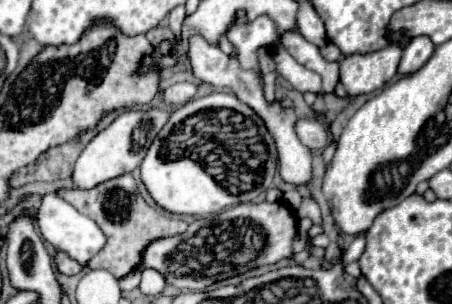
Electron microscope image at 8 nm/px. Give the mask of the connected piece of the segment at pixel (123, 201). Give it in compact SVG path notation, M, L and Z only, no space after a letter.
M122 174L122 176L112 178L92 190L70 190L70 192L60 190L58 196L62 196L66 202L70 202L76 210L82 210L82 214L90 216L102 228L102 232L108 236L108 244L104 246L104 250L100 250L90 260L88 266L112 270L112 274L116 278L126 276L128 272L132 272L138 266L140 254L148 242L152 242L156 238L182 234L188 228L188 224L184 220L162 216L160 212L150 208L144 202L144 198L140 196L132 174Z

